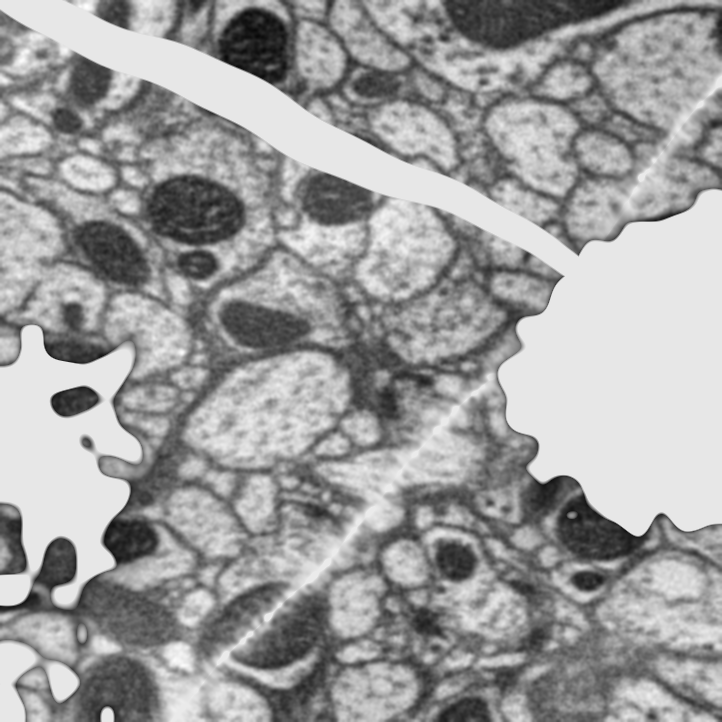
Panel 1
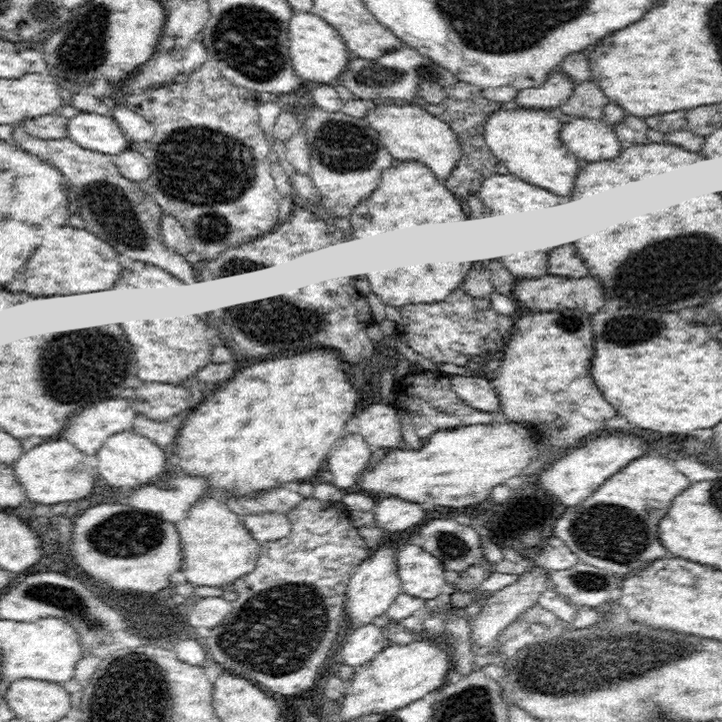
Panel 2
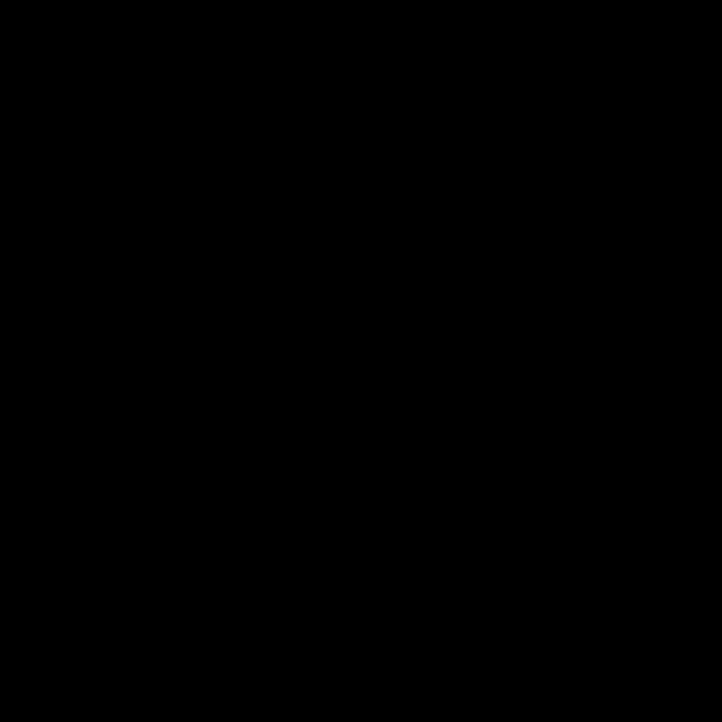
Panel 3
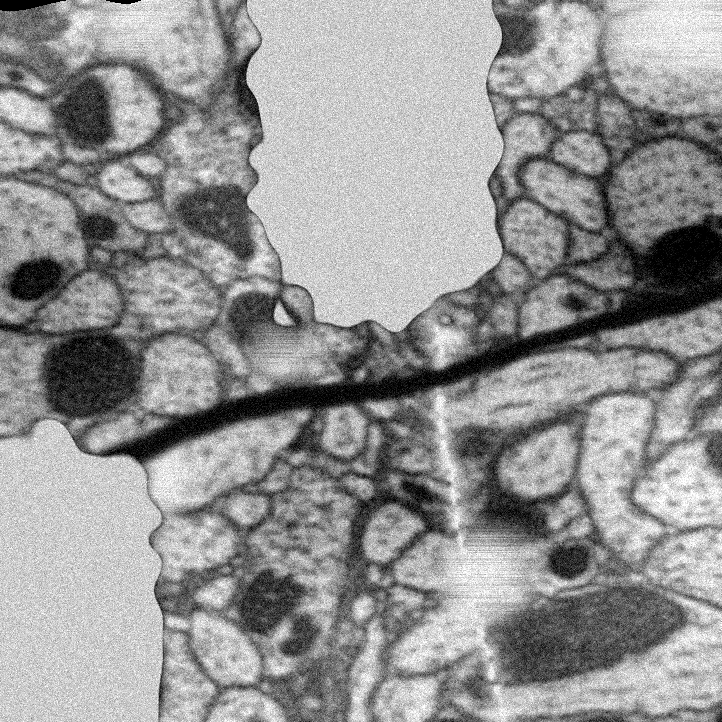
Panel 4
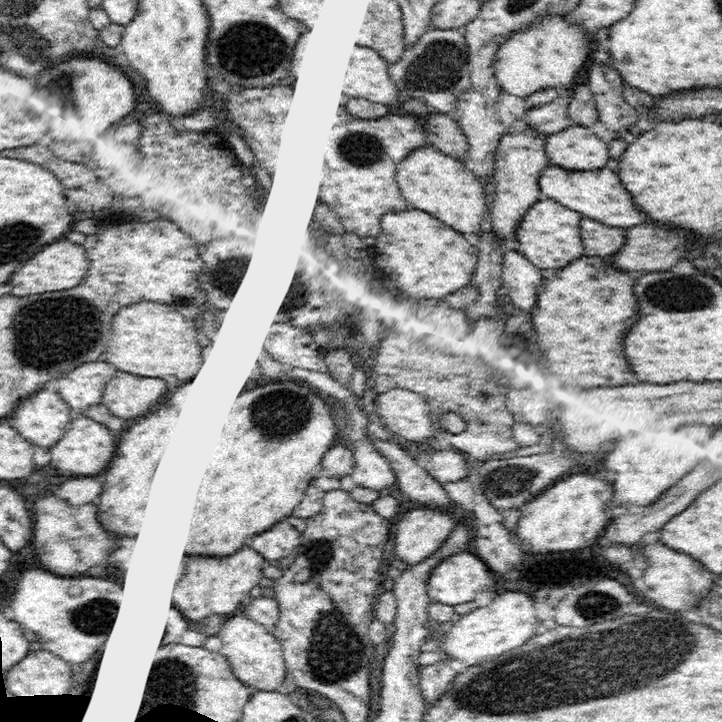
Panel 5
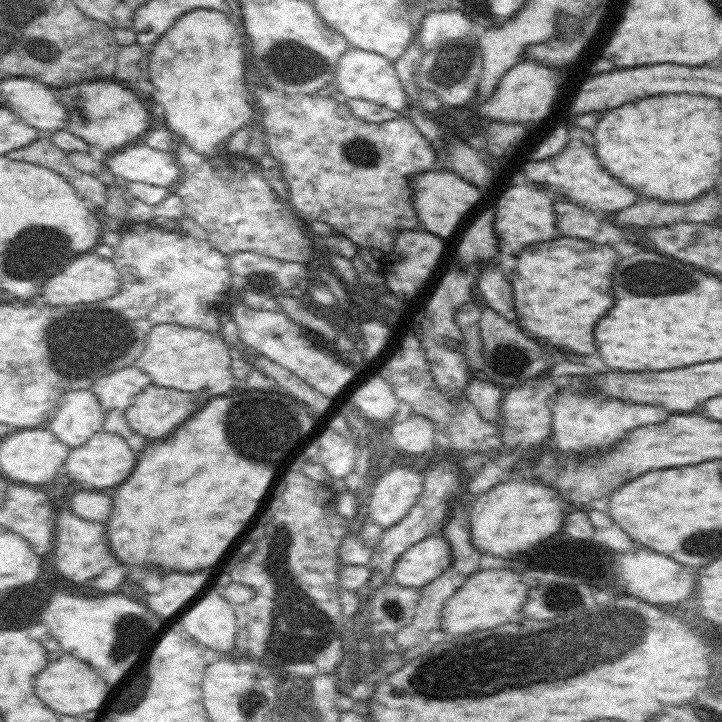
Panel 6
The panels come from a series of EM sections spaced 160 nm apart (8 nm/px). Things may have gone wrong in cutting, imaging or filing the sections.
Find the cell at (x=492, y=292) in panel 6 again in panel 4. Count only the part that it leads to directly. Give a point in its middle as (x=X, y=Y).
(x=512, y=275)

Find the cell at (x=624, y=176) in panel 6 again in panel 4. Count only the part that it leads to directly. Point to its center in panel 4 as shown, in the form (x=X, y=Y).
(x=674, y=204)

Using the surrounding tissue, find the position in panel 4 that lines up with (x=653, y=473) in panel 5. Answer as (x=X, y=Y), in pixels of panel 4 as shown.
(x=609, y=436)

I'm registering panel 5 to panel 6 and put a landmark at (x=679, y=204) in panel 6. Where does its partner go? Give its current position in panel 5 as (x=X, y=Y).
(x=708, y=217)

